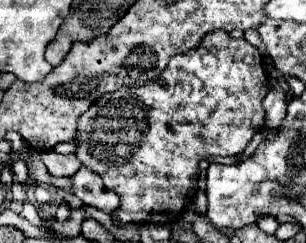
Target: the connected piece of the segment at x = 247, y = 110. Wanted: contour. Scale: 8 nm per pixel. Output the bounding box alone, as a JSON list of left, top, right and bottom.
[76,30,268,224]

